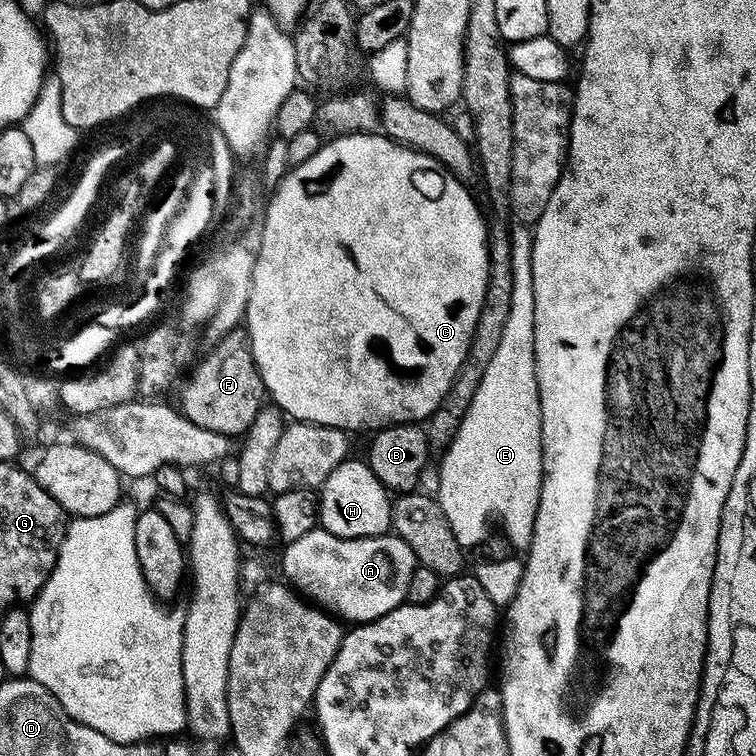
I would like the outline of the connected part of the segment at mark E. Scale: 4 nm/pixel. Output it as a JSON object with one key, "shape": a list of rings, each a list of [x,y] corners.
{"shape":[[[516,222],[509,230],[511,283],[510,312],[503,327],[502,340],[490,366],[486,367],[473,401],[462,418],[461,426],[451,444],[444,449],[440,464],[440,492],[438,499],[454,538],[460,547],[468,550],[471,544],[480,544],[488,536],[488,523],[497,520],[504,527],[514,547],[527,550],[532,544],[534,522],[538,514],[540,491],[544,481],[544,455],[540,445],[540,391],[536,381],[534,354],[534,270],[532,269],[533,233]]]}

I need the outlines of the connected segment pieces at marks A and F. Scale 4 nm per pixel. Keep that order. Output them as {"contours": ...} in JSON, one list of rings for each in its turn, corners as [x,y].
{"contours":[[[[322,527],[310,530],[310,534],[302,534],[302,538],[291,541],[284,546],[284,557],[280,560],[280,568],[284,571],[283,579],[299,595],[311,603],[321,607],[329,614],[335,614],[341,621],[366,624],[382,618],[390,610],[399,608],[408,599],[408,587],[412,575],[416,573],[418,561],[414,550],[406,546],[401,536],[385,534],[383,536],[367,536],[366,538],[338,538]]],[[[231,328],[215,341],[216,345],[197,362],[180,388],[179,411],[202,430],[214,430],[233,438],[243,437],[258,410],[266,403],[264,383],[254,362],[248,329]]]]}

